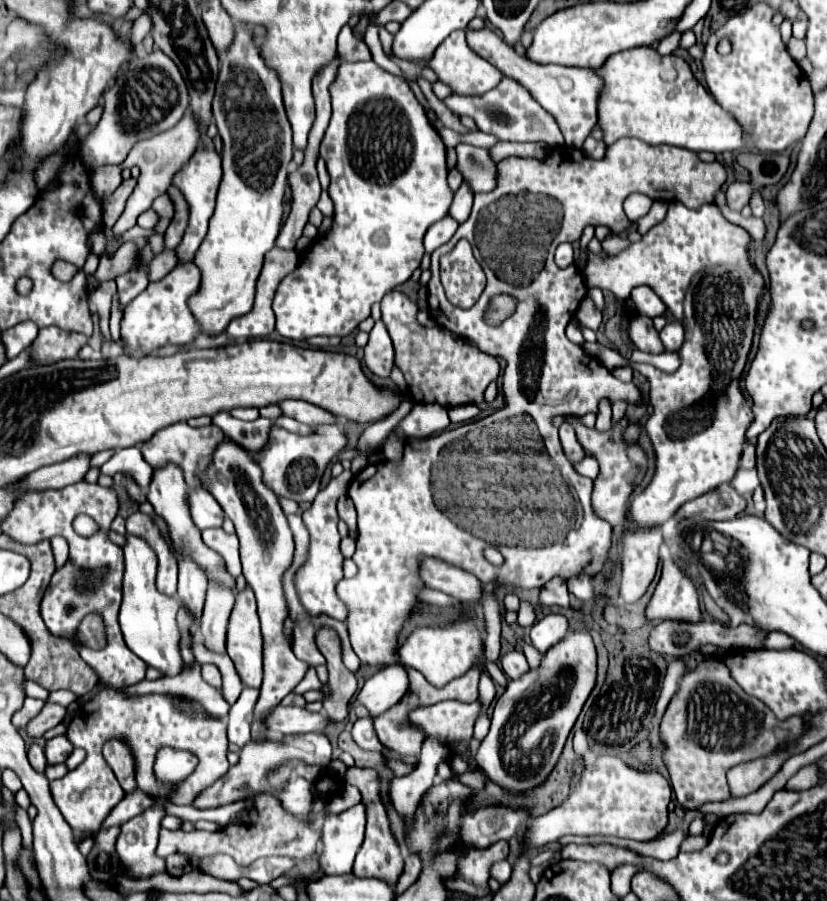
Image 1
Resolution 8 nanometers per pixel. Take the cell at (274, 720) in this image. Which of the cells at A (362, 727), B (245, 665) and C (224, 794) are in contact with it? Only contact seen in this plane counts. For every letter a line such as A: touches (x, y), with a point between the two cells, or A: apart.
A: apart
B: apart
C: touches (302, 733)

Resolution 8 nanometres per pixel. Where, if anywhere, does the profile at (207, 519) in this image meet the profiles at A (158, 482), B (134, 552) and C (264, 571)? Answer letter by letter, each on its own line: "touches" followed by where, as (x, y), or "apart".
A: touches (189, 511)
B: apart
C: touches (214, 498)

